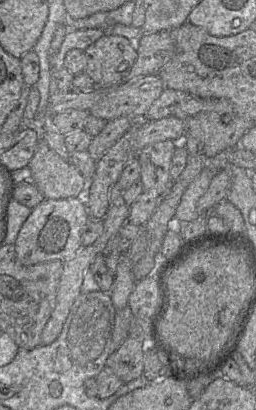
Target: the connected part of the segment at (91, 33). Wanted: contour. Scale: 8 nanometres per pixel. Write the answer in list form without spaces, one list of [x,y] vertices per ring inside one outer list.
[[[81,29],[70,30],[67,32],[60,51],[53,59],[52,76],[50,76],[49,94],[50,96],[58,92],[57,74],[64,67],[66,54],[72,49],[85,50],[92,43],[104,36],[106,32],[103,29]]]

